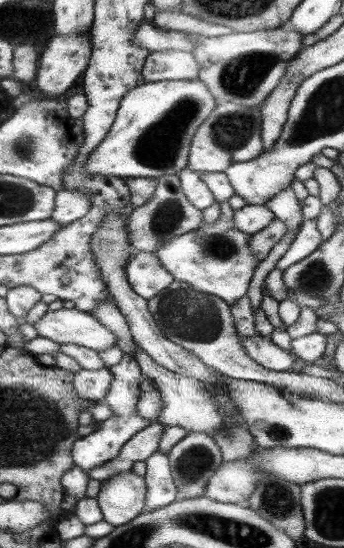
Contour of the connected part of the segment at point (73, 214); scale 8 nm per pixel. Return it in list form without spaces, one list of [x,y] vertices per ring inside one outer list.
[[[62,189],[57,191],[56,206],[54,206],[50,219],[65,226],[83,218],[88,214],[90,206],[92,206],[90,195],[86,195],[84,191]]]

